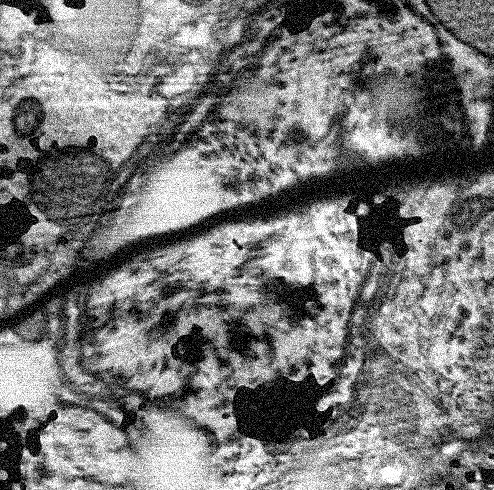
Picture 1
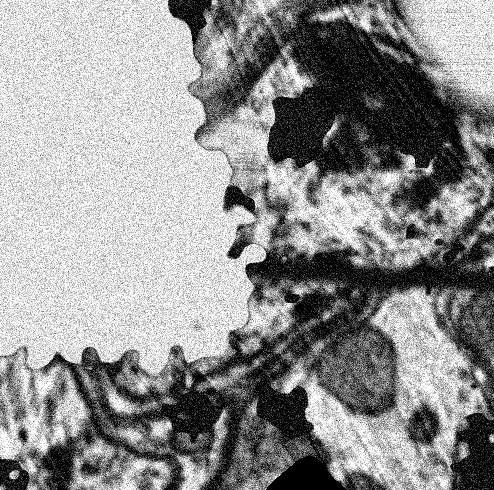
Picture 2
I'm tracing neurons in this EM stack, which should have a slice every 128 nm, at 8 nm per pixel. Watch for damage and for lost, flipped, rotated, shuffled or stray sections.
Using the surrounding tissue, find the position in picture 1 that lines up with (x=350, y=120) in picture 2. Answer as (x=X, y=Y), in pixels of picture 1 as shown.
(x=376, y=147)

